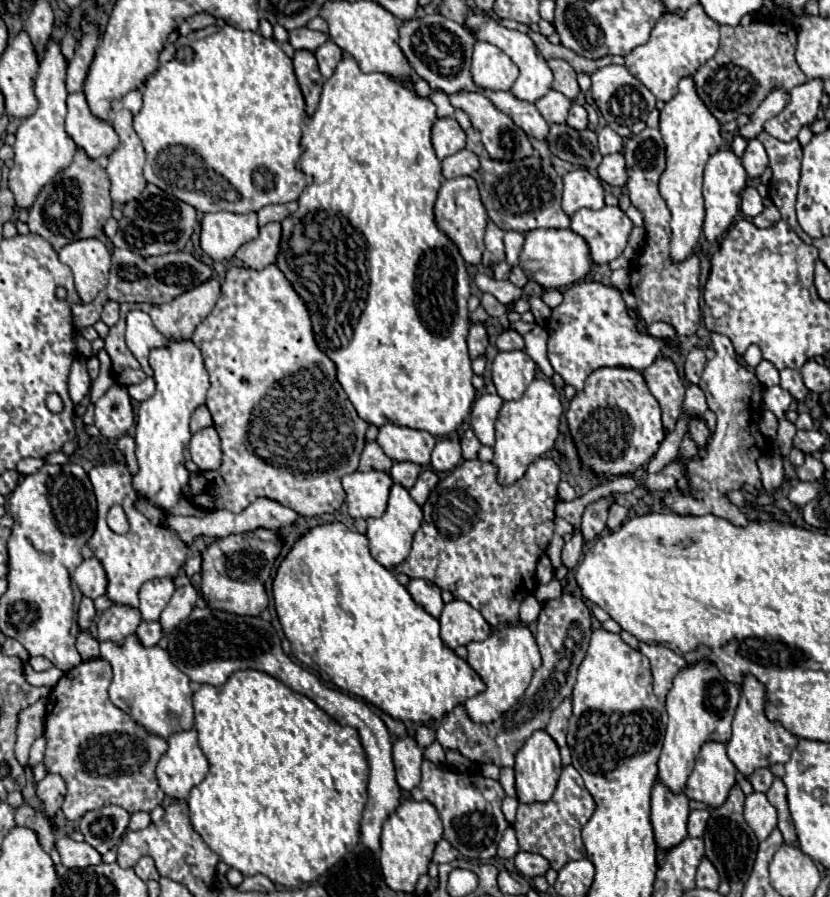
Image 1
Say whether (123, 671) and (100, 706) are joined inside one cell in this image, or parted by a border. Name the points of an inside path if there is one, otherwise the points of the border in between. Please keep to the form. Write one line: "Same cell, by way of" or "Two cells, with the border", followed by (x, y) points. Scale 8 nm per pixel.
Two cells, with the border (100, 657), (110, 663), (109, 697), (112, 704), (126, 712), (148, 734), (153, 734), (167, 741)

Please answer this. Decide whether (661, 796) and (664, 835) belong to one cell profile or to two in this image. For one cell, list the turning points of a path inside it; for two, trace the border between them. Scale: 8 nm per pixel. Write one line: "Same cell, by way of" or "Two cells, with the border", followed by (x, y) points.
Same cell, by way of (660, 830)

